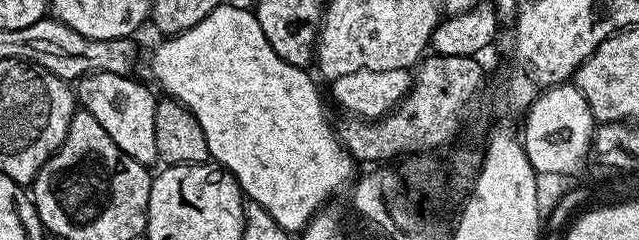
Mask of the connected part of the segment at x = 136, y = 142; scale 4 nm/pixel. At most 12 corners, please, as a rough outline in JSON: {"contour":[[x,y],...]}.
{"contour":[[131,76],[76,83],[79,106],[136,162],[157,162],[157,96]]}

